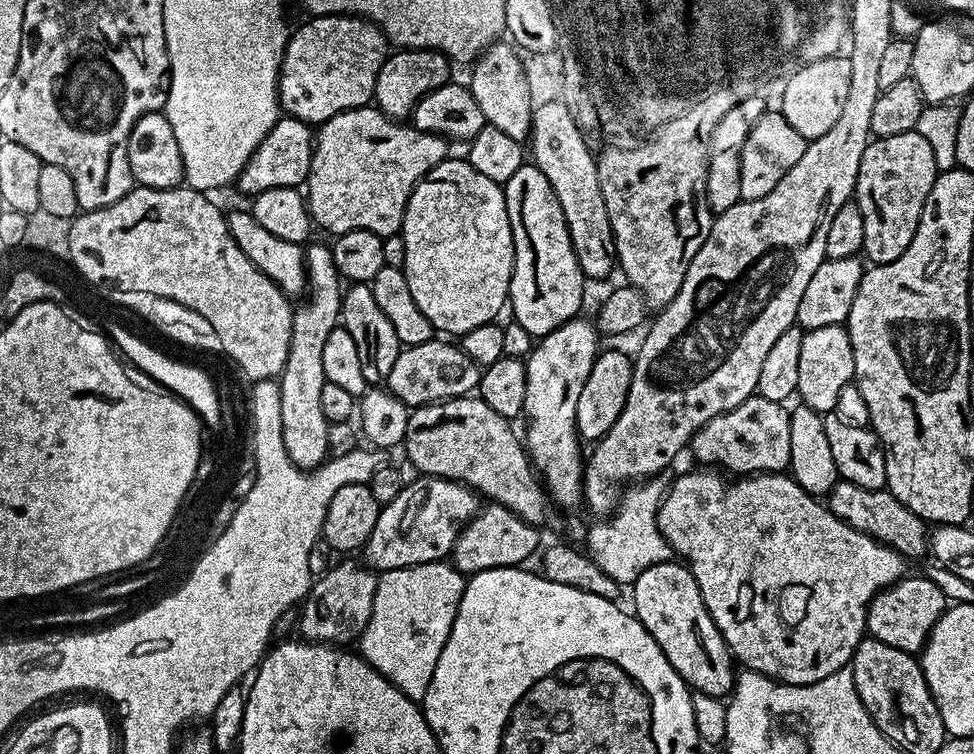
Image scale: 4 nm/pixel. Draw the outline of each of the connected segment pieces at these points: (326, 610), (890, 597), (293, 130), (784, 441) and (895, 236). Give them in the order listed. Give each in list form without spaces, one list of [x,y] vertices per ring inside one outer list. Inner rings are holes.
[[[344,558],[341,559],[344,560],[341,562],[341,564],[336,564],[333,566],[332,569],[329,570],[328,573],[325,574],[324,577],[317,579],[315,583],[313,583],[312,587],[308,590],[308,595],[304,597],[302,601],[302,607],[299,609],[301,620],[299,618],[298,620],[298,628],[300,624],[300,632],[299,635],[303,637],[305,641],[308,642],[331,642],[333,645],[336,646],[348,646],[352,643],[359,641],[360,635],[364,633],[366,630],[366,622],[370,622],[370,610],[374,610],[374,590],[376,589],[376,577],[377,573],[373,571],[371,568],[365,566],[363,563],[357,562],[355,564],[354,561],[352,561],[352,558]]]
[[[907,575],[897,584],[891,584],[889,588],[877,592],[872,605],[868,607],[867,635],[878,642],[886,642],[886,646],[894,646],[894,650],[919,653],[945,607],[942,590],[938,590],[933,580],[925,575]]]
[[[281,115],[270,130],[270,134],[262,138],[258,150],[250,154],[246,166],[240,171],[238,187],[248,198],[275,188],[300,188],[308,178],[313,143],[314,132],[309,125],[294,119],[293,116]]]
[[[753,394],[742,406],[733,412],[714,418],[705,428],[701,428],[690,445],[701,465],[717,464],[725,473],[736,472],[737,477],[780,474],[790,462],[790,422],[789,409],[784,404],[770,402],[758,394]]]
[[[914,130],[882,136],[866,146],[858,166],[854,199],[862,214],[862,252],[872,259],[873,265],[890,264],[906,254],[906,246],[914,242],[926,194],[930,194],[937,175],[934,154],[926,138]]]

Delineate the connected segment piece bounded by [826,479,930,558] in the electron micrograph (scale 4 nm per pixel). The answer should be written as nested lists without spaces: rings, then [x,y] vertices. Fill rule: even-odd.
[[[837,479],[836,485],[826,497],[826,507],[842,522],[846,522],[854,530],[858,530],[866,536],[872,536],[877,543],[892,549],[899,556],[911,558],[920,556],[929,551],[930,528],[925,521],[918,518],[898,498],[894,498],[891,492],[881,490],[871,492],[862,490],[860,486],[854,486],[850,482]]]

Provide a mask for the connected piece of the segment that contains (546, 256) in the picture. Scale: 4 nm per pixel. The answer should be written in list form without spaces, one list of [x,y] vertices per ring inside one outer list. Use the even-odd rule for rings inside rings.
[[[525,162],[518,174],[514,174],[514,178],[506,181],[502,187],[506,198],[506,214],[510,218],[510,230],[514,238],[514,270],[508,291],[510,312],[512,308],[511,319],[533,338],[539,338],[581,315],[580,307],[584,304],[586,277],[578,266],[578,258],[570,242],[570,230],[566,226],[566,218],[562,218],[562,206],[558,206],[558,198],[550,182],[546,182],[542,170],[538,170],[531,162]]]

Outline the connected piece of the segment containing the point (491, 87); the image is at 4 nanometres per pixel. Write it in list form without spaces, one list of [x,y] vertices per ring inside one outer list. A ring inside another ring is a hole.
[[[497,42],[484,51],[471,65],[472,81],[470,87],[474,102],[478,102],[484,115],[485,124],[502,130],[510,138],[521,142],[527,141],[532,134],[532,113],[534,103],[531,98],[529,83],[526,82],[526,70],[523,59],[511,43]]]

